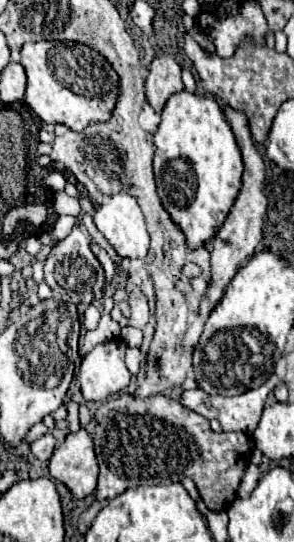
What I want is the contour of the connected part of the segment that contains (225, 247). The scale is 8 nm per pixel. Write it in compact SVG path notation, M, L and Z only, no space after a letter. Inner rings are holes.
M231 107L225 109L225 117L227 117L227 121L229 121L233 133L235 133L237 145L241 149L245 171L243 171L241 191L239 191L239 195L237 195L237 199L235 199L235 203L233 203L233 207L231 207L225 223L221 225L215 243L211 245L211 281L209 281L209 289L207 289L207 301L209 301L211 309L221 299L225 287L229 285L229 281L233 279L233 275L237 273L237 269L241 265L245 265L253 257L253 253L257 251L257 247L261 245L261 241L263 241L263 217L265 217L265 211L267 211L267 197L263 193L265 163L263 163L259 151L253 145L247 117L241 111L231 109Z

